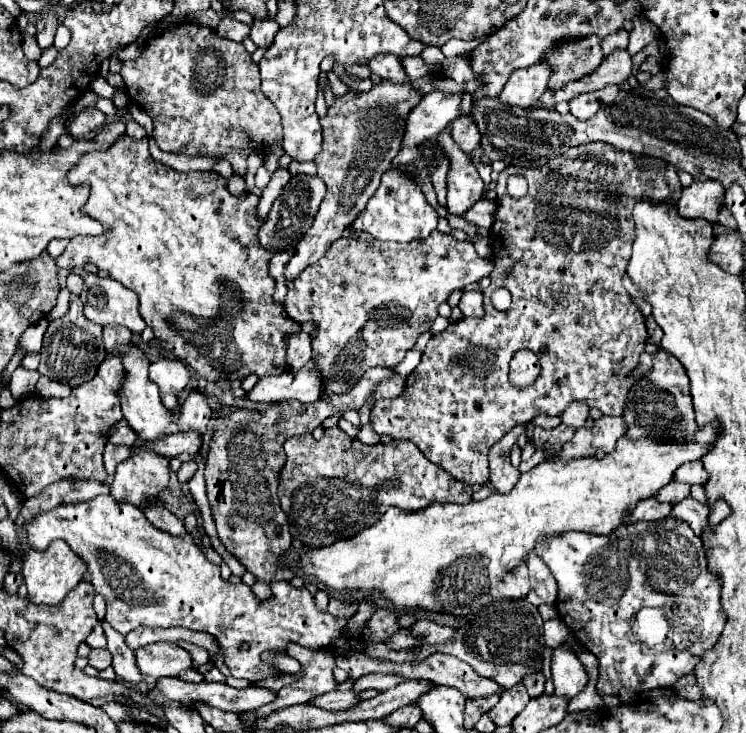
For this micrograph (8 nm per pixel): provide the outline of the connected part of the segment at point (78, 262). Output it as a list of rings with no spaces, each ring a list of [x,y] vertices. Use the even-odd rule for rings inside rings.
[[[122,134],[112,146],[108,146],[108,150],[104,152],[88,152],[84,154],[78,164],[68,172],[68,180],[70,182],[88,182],[90,184],[90,198],[84,204],[82,212],[94,220],[98,220],[104,228],[108,228],[104,234],[100,236],[74,236],[72,240],[68,240],[68,246],[64,250],[62,256],[56,258],[56,264],[60,268],[84,268],[86,264],[96,266],[98,270],[110,274],[110,278],[122,282],[126,288],[134,290],[140,298],[142,304],[142,318],[144,322],[154,330],[154,336],[162,342],[164,350],[176,354],[178,358],[182,358],[184,362],[188,362],[188,366],[192,366],[198,376],[206,378],[206,380],[218,380],[222,376],[230,378],[230,380],[244,380],[248,374],[256,374],[256,376],[268,376],[268,374],[280,374],[286,370],[286,342],[284,342],[284,334],[290,332],[300,332],[298,324],[290,318],[284,316],[284,308],[278,306],[272,300],[274,294],[274,278],[268,274],[268,260],[272,258],[270,252],[266,252],[260,242],[258,242],[258,228],[260,228],[260,220],[256,226],[254,220],[254,212],[256,206],[260,202],[260,196],[248,192],[244,196],[232,196],[226,188],[226,178],[220,176],[218,172],[178,172],[170,166],[164,166],[160,162],[156,162],[150,156],[148,150],[148,138],[136,140],[130,138],[128,134]]]

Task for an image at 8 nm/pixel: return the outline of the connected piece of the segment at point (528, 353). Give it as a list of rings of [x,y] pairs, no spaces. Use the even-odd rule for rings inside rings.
[[[518,350],[510,362],[510,384],[524,388],[530,384],[530,378],[540,376],[540,362],[532,350]]]

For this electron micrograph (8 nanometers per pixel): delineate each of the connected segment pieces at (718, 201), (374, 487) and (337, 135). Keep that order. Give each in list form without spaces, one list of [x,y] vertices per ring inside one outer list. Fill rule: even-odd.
[[[694,180],[688,188],[682,188],[678,212],[686,218],[706,218],[716,224],[718,210],[724,204],[724,192],[718,180]]]
[[[328,428],[322,440],[314,440],[312,434],[292,436],[284,442],[286,464],[280,472],[278,498],[280,506],[286,512],[290,534],[300,540],[306,548],[320,548],[334,544],[340,538],[350,538],[360,530],[376,524],[380,516],[390,506],[398,506],[402,510],[422,510],[434,502],[458,502],[466,504],[472,500],[472,486],[460,484],[460,480],[452,480],[448,472],[436,468],[422,452],[404,440],[394,440],[390,444],[374,444],[366,446],[356,438],[350,438],[340,428]]]
[[[382,80],[382,84],[374,84],[366,94],[348,92],[336,98],[334,106],[328,108],[328,116],[320,120],[324,132],[322,152],[314,160],[318,164],[318,176],[326,182],[328,192],[314,218],[314,226],[300,240],[294,256],[284,268],[286,282],[296,280],[304,268],[318,262],[330,244],[342,236],[344,228],[352,224],[358,212],[364,210],[368,196],[372,196],[380,186],[380,176],[390,168],[392,158],[398,154],[404,120],[420,98],[422,94],[414,90],[412,84]]]

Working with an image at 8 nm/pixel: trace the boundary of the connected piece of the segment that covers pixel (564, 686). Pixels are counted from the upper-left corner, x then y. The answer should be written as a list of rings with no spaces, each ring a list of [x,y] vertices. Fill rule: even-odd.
[[[556,648],[552,654],[552,682],[558,696],[572,698],[586,688],[588,676],[574,652]]]

